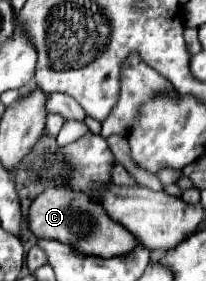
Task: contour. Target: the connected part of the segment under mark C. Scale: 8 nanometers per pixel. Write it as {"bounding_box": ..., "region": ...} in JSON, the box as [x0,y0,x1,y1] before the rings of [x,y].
{"bounding_box":[29,187,139,257],"region":[[[47,187],[29,207],[29,229],[37,239],[55,239],[67,243],[81,253],[97,255],[97,257],[117,257],[129,253],[133,245],[139,245],[131,233],[121,229],[123,225],[111,221],[105,215],[105,209],[99,203],[93,203],[87,193],[71,191],[71,189],[51,189]]]}

